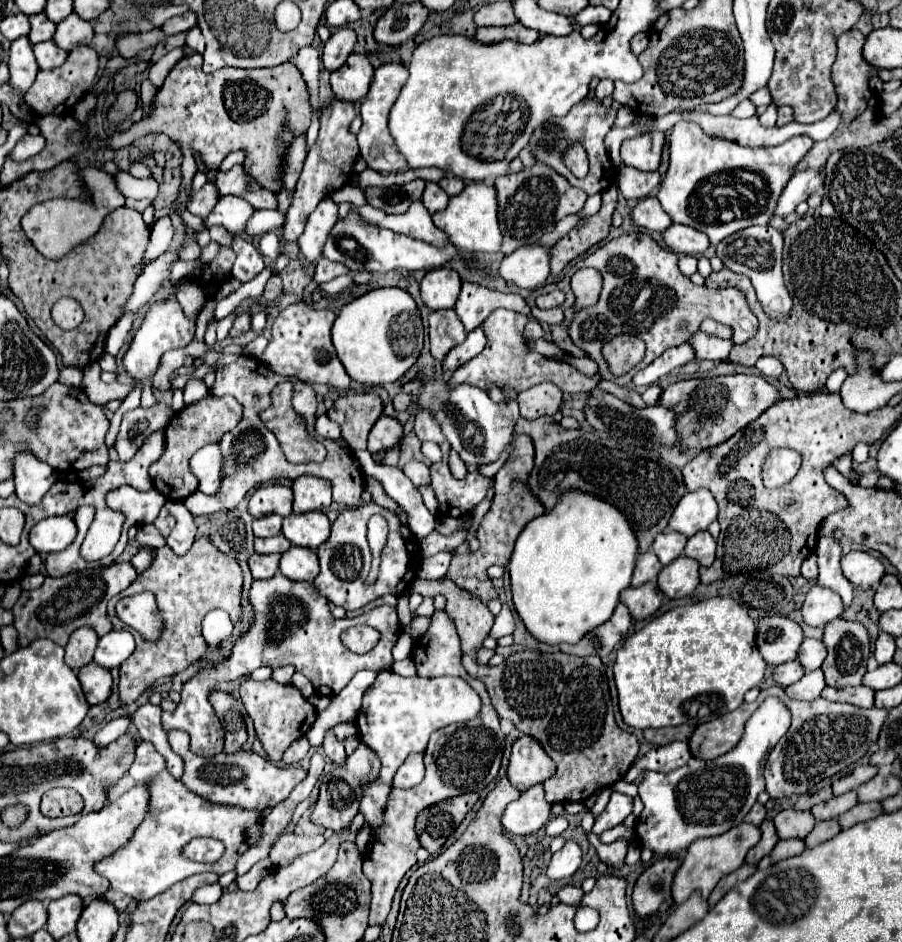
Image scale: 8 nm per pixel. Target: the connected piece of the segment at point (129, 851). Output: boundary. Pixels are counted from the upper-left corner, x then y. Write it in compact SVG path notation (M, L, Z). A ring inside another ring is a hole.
M143 741L137 751L135 751L135 761L129 769L129 775L139 783L139 781L145 781L145 779L153 779L153 807L151 807L151 815L149 819L145 819L145 823L141 823L141 827L135 831L135 837L131 839L129 847L123 847L121 851L117 851L117 855L113 855L113 859L103 859L101 863L97 863L97 871L101 871L101 875L105 875L111 883L113 889L125 893L125 895L131 895L135 901L147 901L151 897L155 897L157 893L169 889L173 883L189 877L189 875L195 875L195 873L203 873L203 871L213 871L217 875L223 875L227 871L233 871L235 863L237 863L237 857L241 855L241 849L243 849L243 843L247 841L247 849L255 847L259 841L261 841L261 825L263 825L263 819L267 817L269 811L265 811L265 815L261 815L259 811L253 811L253 809L241 809L241 807L235 807L235 805L217 805L217 803L211 803L199 795L195 795L193 791L189 791L181 781L173 779L169 773L167 773L167 767L165 767L165 759L163 755L159 755L155 751L155 747L149 743L149 741ZM195 837L213 837L213 839L219 839L225 843L227 851L225 855L221 857L221 861L213 863L213 865L207 865L207 863L195 863L195 861L189 861L187 857L181 855L183 847L195 839Z

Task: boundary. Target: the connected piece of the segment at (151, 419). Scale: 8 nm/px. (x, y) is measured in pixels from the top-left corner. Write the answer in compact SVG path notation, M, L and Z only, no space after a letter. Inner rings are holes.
M157 401L157 405L153 405L149 409L137 407L133 411L127 411L123 415L121 431L119 431L117 443L115 443L115 451L117 451L119 459L129 461L151 433L163 431L167 427L173 413L175 411L169 405L165 405L163 401Z

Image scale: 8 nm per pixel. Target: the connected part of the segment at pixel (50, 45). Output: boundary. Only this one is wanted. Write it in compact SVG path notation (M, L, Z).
M45 41L45 43L37 43L33 45L33 53L37 59L39 69L53 69L59 67L65 61L65 51L61 51L53 41Z

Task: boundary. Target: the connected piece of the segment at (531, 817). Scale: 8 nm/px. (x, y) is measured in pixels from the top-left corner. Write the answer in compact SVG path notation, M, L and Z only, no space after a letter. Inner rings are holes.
M533 785L505 809L503 827L511 835L533 835L547 825L551 805L545 801L543 785Z

